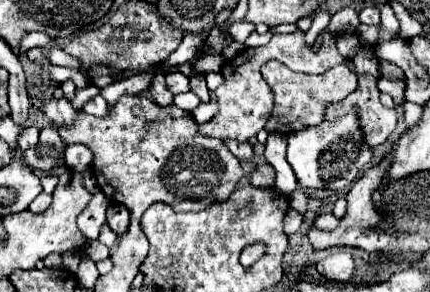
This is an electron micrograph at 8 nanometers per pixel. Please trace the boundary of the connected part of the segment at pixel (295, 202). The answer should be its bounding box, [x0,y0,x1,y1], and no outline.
[290,188,306,222]

